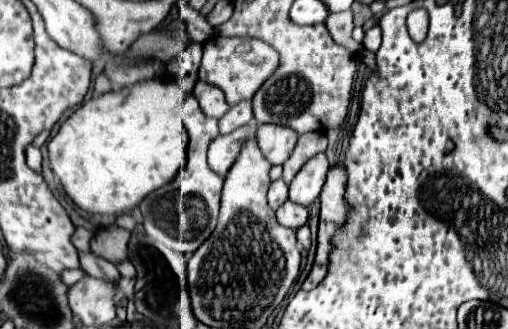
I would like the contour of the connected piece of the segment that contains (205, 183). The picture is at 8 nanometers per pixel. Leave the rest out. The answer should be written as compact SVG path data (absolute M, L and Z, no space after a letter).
M191 94L185 96L183 108L181 108L181 120L189 132L187 164L179 170L179 174L175 176L173 182L151 192L143 200L141 208L143 208L143 214L147 214L147 210L149 210L147 216L151 216L155 220L155 224L161 230L165 230L167 234L171 234L179 240L203 244L215 230L217 214L219 214L219 198L221 198L221 188L223 188L223 178L207 166L207 148L209 148L211 140L219 136L219 128L217 128L215 118L207 118L201 112L197 100Z

